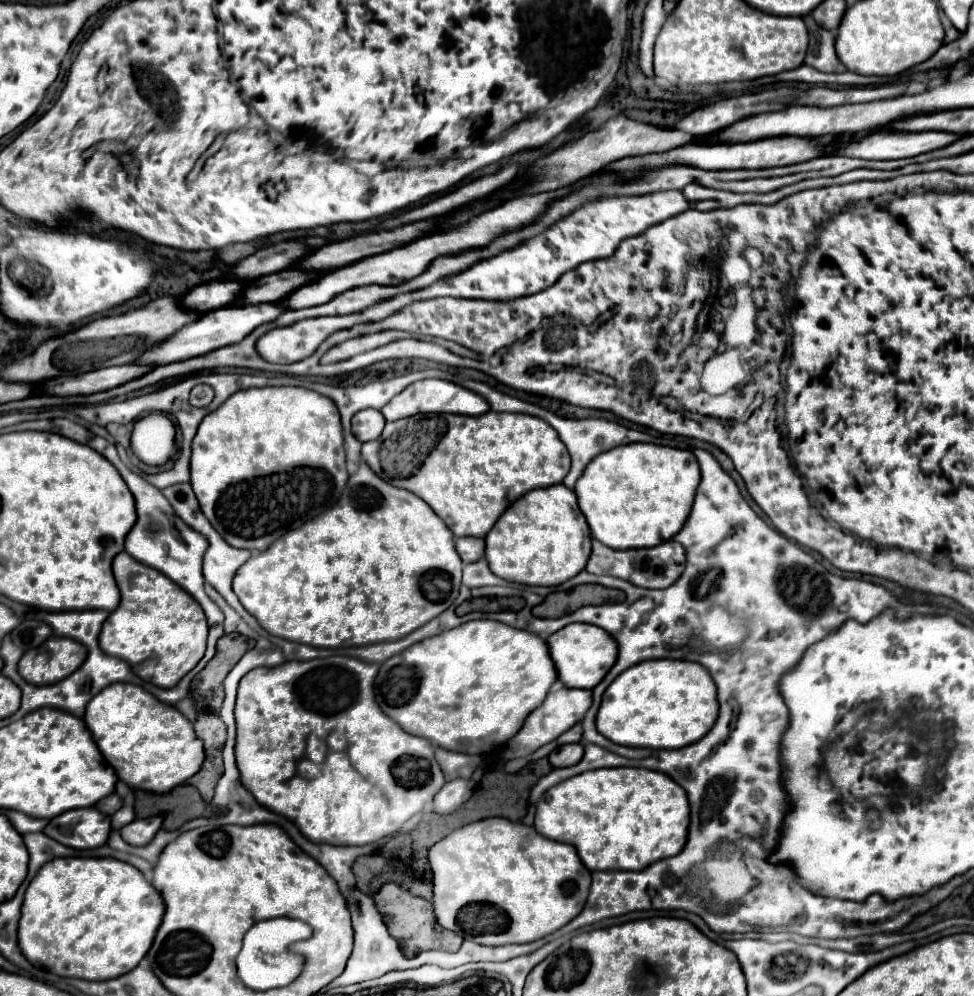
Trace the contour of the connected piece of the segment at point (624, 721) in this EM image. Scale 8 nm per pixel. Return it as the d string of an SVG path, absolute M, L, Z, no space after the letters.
M648 660L622 672L604 692L596 716L602 736L622 746L674 750L702 740L718 718L716 684L708 670L688 660Z

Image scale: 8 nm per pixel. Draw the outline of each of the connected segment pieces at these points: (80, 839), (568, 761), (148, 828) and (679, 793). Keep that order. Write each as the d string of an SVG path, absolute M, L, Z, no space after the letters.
M76 808L50 820L44 828L44 834L64 846L90 850L104 846L108 842L110 830L110 816L104 816L96 808Z
M564 744L558 750L554 750L548 760L552 766L574 766L584 754L582 744Z
M154 816L146 820L134 820L126 828L122 828L120 834L132 846L146 846L160 828L162 828L162 816Z
M602 768L552 786L536 804L534 828L552 840L576 846L588 870L644 870L652 862L682 852L688 840L690 804L686 790L670 776L648 768Z

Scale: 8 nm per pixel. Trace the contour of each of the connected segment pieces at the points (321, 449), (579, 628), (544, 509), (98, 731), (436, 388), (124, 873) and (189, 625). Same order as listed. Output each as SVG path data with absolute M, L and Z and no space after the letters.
M248 388L204 416L192 440L192 490L214 530L234 548L266 550L288 528L332 508L348 472L334 402L306 388Z
M570 624L548 638L550 656L558 670L558 680L568 688L588 688L592 690L614 666L618 658L618 642L602 628L594 624Z
M564 484L526 492L498 518L498 522L486 536L486 560L490 564L490 570L500 578L506 576L504 580L508 580L508 582L530 584L530 586L560 586L560 584L564 584L566 580L574 578L578 572L582 572L586 568L590 552L592 552L590 528L586 524L584 514L580 512L580 508L576 504L574 490L566 488Z
M110 684L86 706L84 722L92 732L102 756L130 788L166 794L192 778L204 762L202 740L196 738L192 722L174 706L160 702L142 686Z
M420 380L420 382L410 384L408 388L404 388L398 396L394 396L380 412L384 414L384 418L388 422L394 422L400 418L408 418L414 414L428 414L428 412L434 412L434 414L450 412L450 414L464 414L464 416L480 416L486 410L490 410L486 400L482 396L478 396L476 392L464 388L464 386L458 386L458 384L448 382L448 380Z
M54 858L38 870L26 890L18 944L34 966L48 970L50 964L52 974L82 980L110 980L134 970L146 956L162 922L164 908L160 892L128 862L116 858Z
M120 552L112 564L122 600L100 632L102 650L126 660L138 676L160 688L172 688L204 656L208 624L202 606L162 572Z

